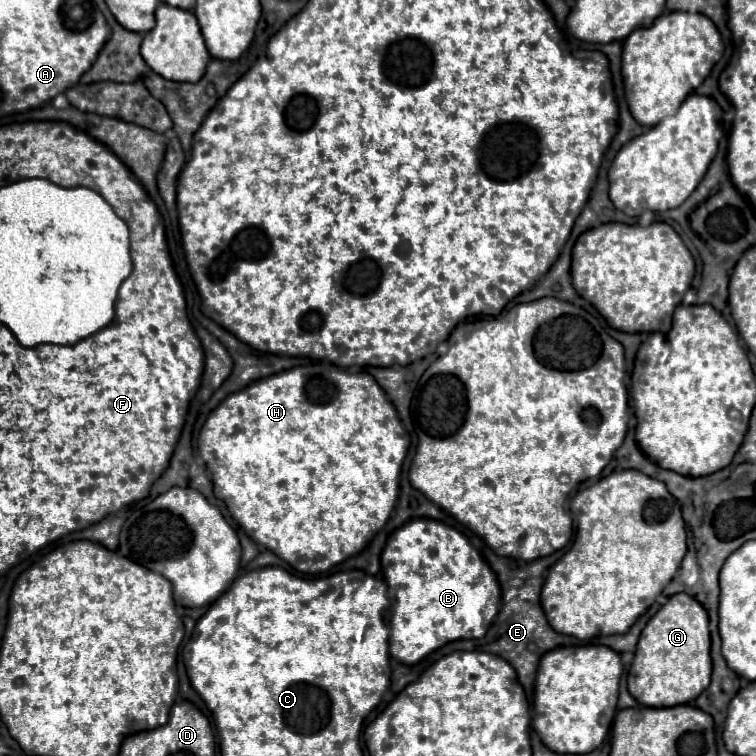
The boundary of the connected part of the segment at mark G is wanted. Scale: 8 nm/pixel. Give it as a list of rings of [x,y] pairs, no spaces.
[[[675,594],[647,622],[627,676],[631,696],[651,708],[669,708],[693,702],[711,682],[709,618],[705,608],[689,594]]]

